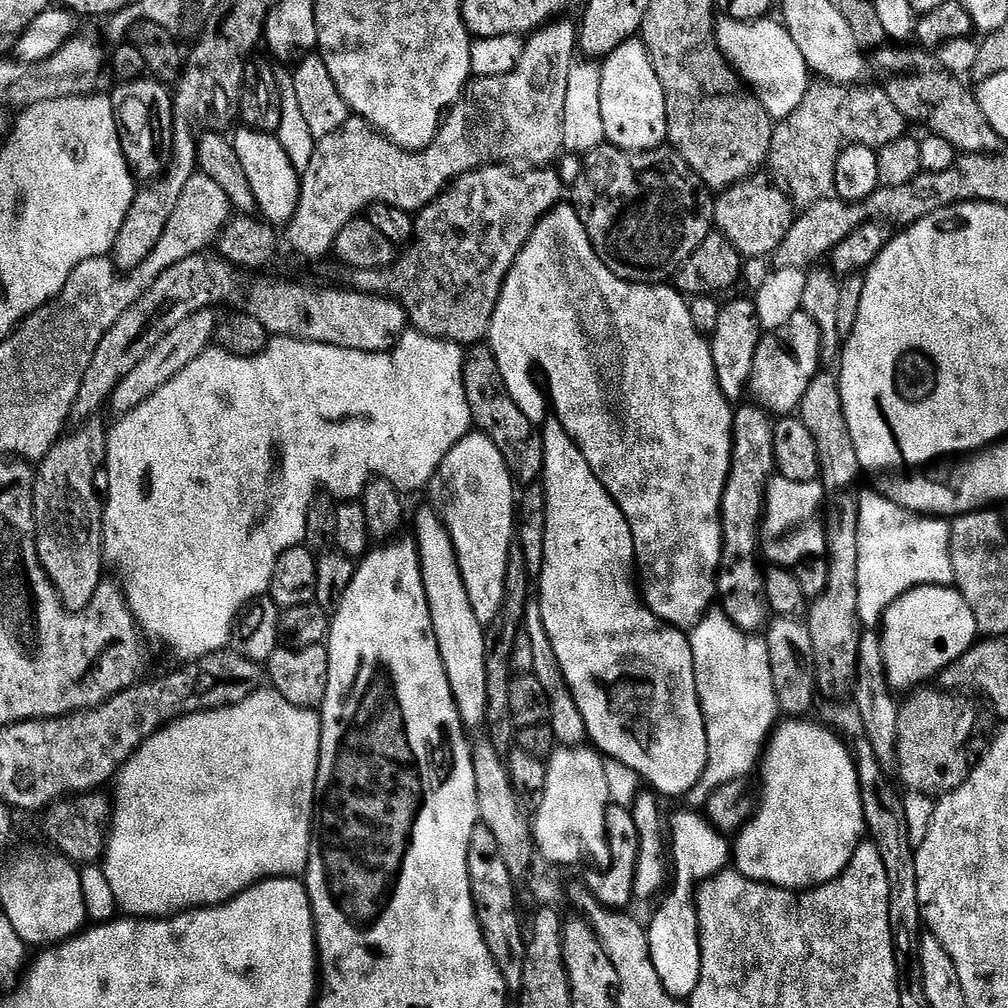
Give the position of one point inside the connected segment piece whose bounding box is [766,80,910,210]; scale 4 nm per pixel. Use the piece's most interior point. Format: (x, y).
(806, 146)

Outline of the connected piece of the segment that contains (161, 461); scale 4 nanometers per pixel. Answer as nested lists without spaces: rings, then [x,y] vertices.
[[[415,330],[405,331],[400,337],[400,341],[390,349],[389,352],[363,352],[362,350],[346,350],[338,346],[330,346],[329,344],[315,344],[314,342],[306,342],[305,340],[295,340],[294,338],[286,338],[278,336],[269,339],[267,348],[260,353],[259,356],[231,356],[229,352],[221,352],[219,350],[209,350],[200,355],[194,362],[190,362],[190,366],[186,366],[186,370],[182,370],[174,378],[170,378],[170,382],[166,382],[166,386],[162,386],[162,390],[158,390],[158,394],[154,394],[150,398],[146,398],[146,402],[142,402],[140,406],[134,410],[123,413],[119,417],[120,420],[116,425],[111,425],[108,433],[108,459],[106,461],[106,476],[108,472],[108,496],[103,501],[104,506],[104,558],[109,565],[120,564],[120,576],[125,596],[128,597],[128,606],[132,609],[132,615],[136,617],[136,623],[149,637],[153,636],[156,640],[161,640],[174,655],[177,661],[191,662],[200,660],[203,656],[208,656],[212,652],[223,652],[229,647],[232,638],[232,626],[236,623],[236,617],[240,614],[240,609],[245,603],[256,599],[258,594],[264,594],[272,587],[272,575],[274,574],[274,566],[278,562],[278,558],[282,558],[282,554],[291,548],[299,548],[305,543],[304,535],[306,534],[306,518],[307,510],[311,502],[321,491],[322,486],[326,489],[327,494],[335,497],[340,502],[356,502],[361,499],[363,490],[368,481],[373,477],[384,477],[396,487],[401,494],[407,492],[416,492],[427,489],[429,482],[434,478],[434,474],[438,470],[438,466],[442,466],[442,458],[446,458],[446,454],[450,454],[450,450],[464,436],[468,435],[473,427],[472,415],[470,414],[470,406],[466,402],[466,386],[464,385],[464,357],[465,349],[461,345],[456,344],[452,340],[439,340],[433,336],[427,336]]]

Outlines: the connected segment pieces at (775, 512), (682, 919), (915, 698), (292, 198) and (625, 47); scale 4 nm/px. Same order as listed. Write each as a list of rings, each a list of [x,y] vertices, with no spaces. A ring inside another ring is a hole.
[[[778,474],[768,481],[758,539],[763,555],[767,559],[769,556],[773,565],[797,566],[811,556],[825,555],[824,501],[824,485],[819,482],[790,482],[790,478],[782,478]]]
[[[683,810],[672,820],[670,824],[670,868],[674,875],[670,880],[672,893],[660,904],[660,909],[652,916],[652,925],[647,925],[650,954],[654,958],[654,970],[658,970],[658,978],[662,978],[662,986],[676,999],[687,1001],[694,994],[700,977],[700,927],[698,926],[698,914],[696,913],[696,889],[709,880],[711,876],[717,876],[725,871],[730,864],[730,840],[723,832],[719,832],[708,821],[707,816],[696,810]]]
[[[928,690],[913,691],[909,695],[912,697],[899,705],[896,767],[899,783],[908,792],[939,798],[968,780],[990,743],[994,716],[971,695],[951,690],[924,691]]]
[[[246,127],[237,130],[239,131],[235,135],[233,133],[232,141],[242,170],[254,191],[257,211],[267,223],[274,226],[287,225],[297,209],[301,175],[294,170],[280,140],[273,133],[258,132]]]
[[[640,38],[627,40],[603,61],[602,74],[602,126],[604,138],[615,148],[631,152],[648,152],[659,148],[668,138],[666,97],[658,74],[654,74],[652,59]]]

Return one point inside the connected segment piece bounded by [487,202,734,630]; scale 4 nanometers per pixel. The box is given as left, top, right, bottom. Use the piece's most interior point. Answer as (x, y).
(632, 380)

